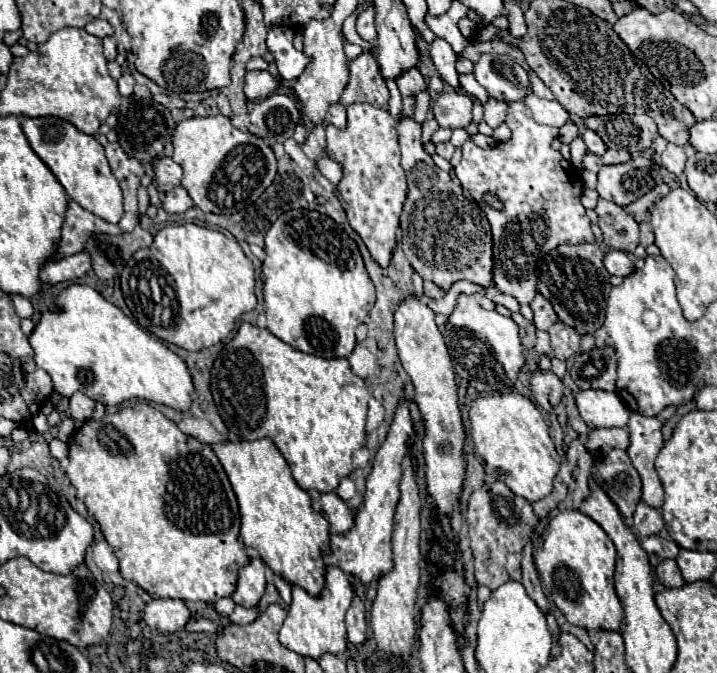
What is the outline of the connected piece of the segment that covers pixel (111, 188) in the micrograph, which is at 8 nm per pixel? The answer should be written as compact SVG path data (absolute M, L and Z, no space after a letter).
M22 118L22 130L40 156L40 160L52 170L56 180L64 186L70 200L80 204L84 210L96 214L110 224L116 224L122 218L122 192L116 178L110 172L104 148L94 140L94 136L82 134L70 122L60 118Z

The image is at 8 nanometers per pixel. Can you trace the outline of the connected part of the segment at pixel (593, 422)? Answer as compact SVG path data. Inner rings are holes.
M580 390L576 394L576 406L582 420L590 428L612 428L628 424L630 408L618 398L616 392Z

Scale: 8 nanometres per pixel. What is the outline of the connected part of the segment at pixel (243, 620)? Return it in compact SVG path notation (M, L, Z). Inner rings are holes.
M236 605L234 611L229 616L229 620L236 624L249 624L253 622L260 614L258 606L256 608L246 609Z

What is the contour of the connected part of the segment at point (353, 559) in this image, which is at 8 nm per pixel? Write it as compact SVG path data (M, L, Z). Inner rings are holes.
M400 400L396 406L396 414L392 420L392 426L388 430L386 440L378 448L374 462L372 462L372 472L366 478L366 492L364 492L364 502L362 508L356 514L356 524L348 534L331 535L330 546L332 546L332 556L324 556L324 562L328 566L336 566L348 576L356 578L362 584L370 584L378 580L380 576L388 574L392 570L392 520L394 520L394 510L400 500L400 480L402 480L402 460L408 454L408 440L414 434L414 422L408 410L408 402Z

